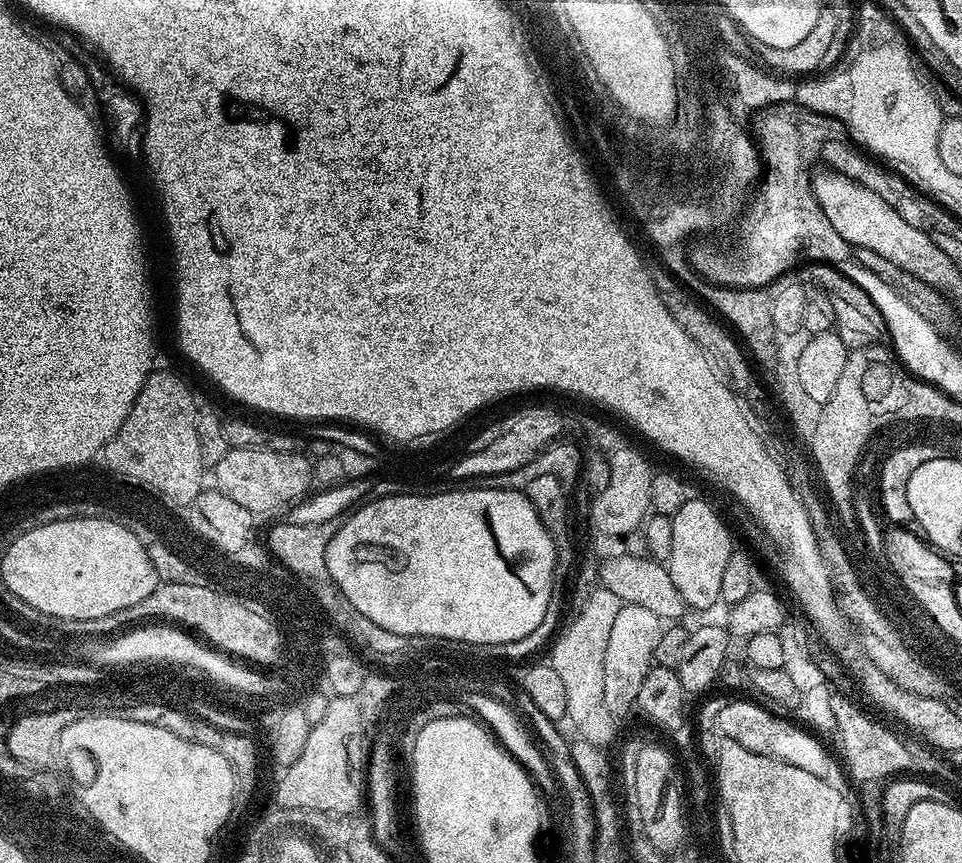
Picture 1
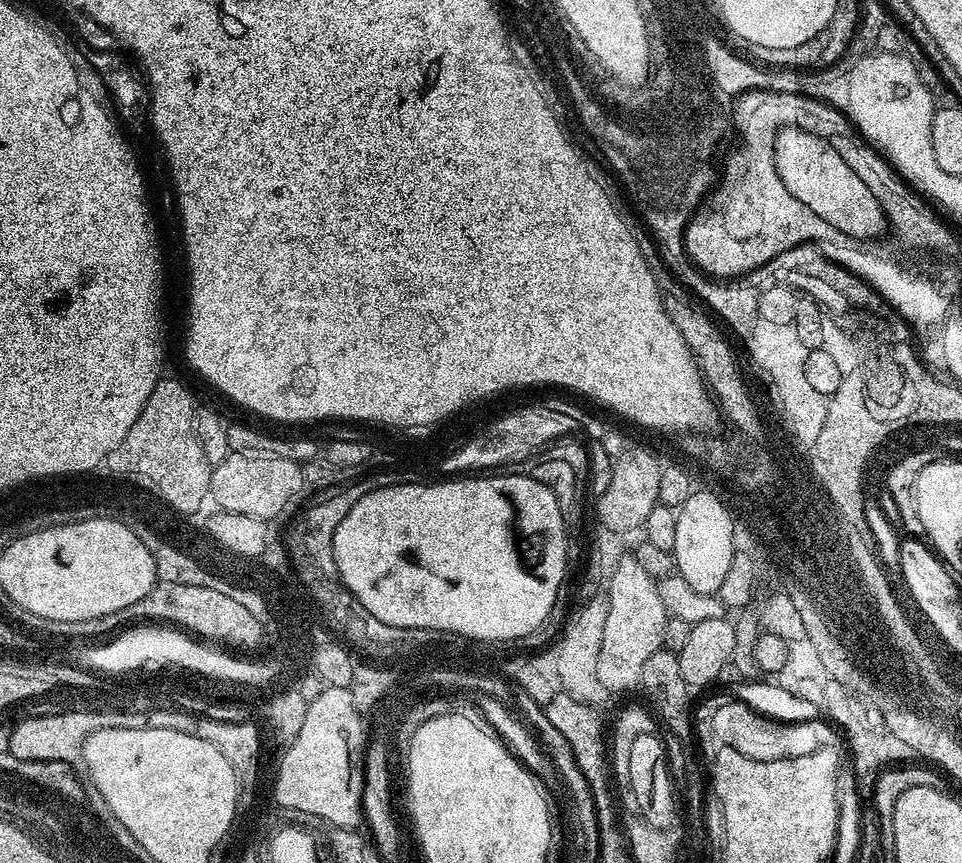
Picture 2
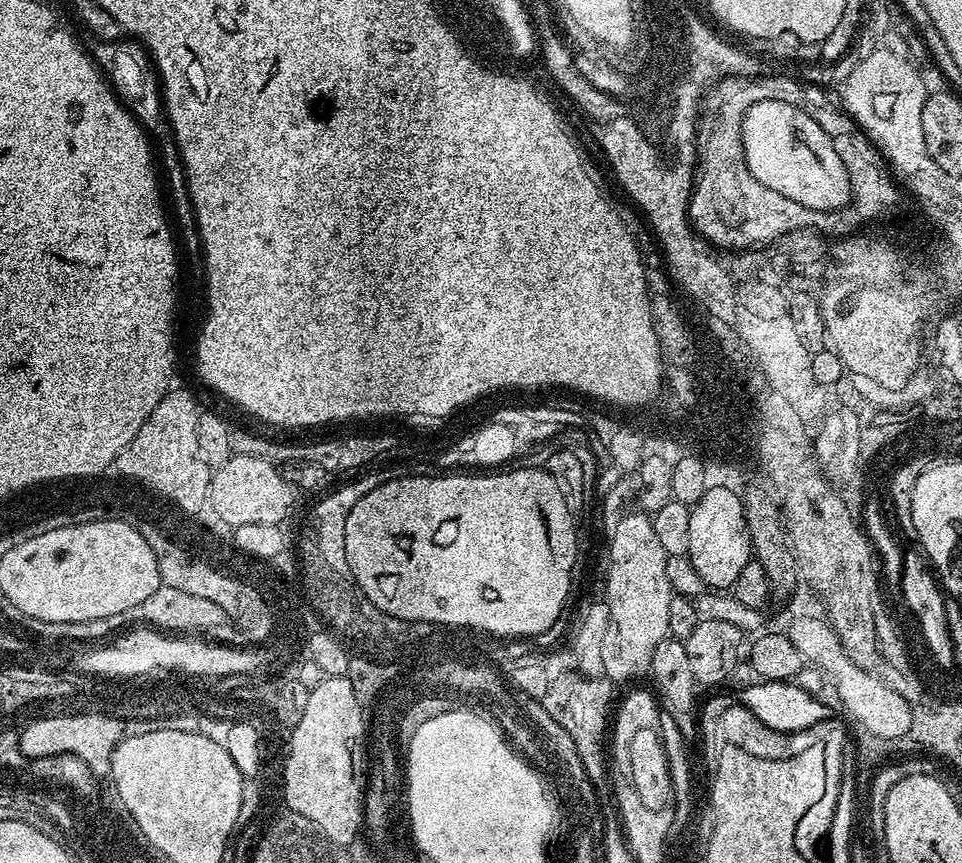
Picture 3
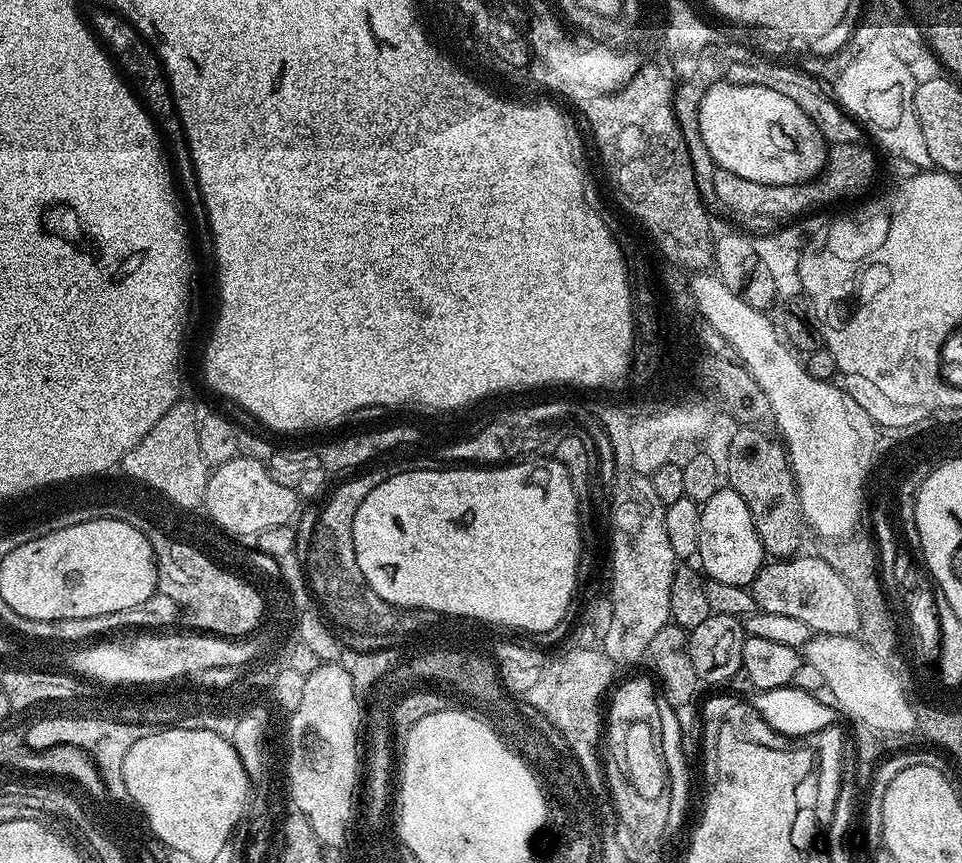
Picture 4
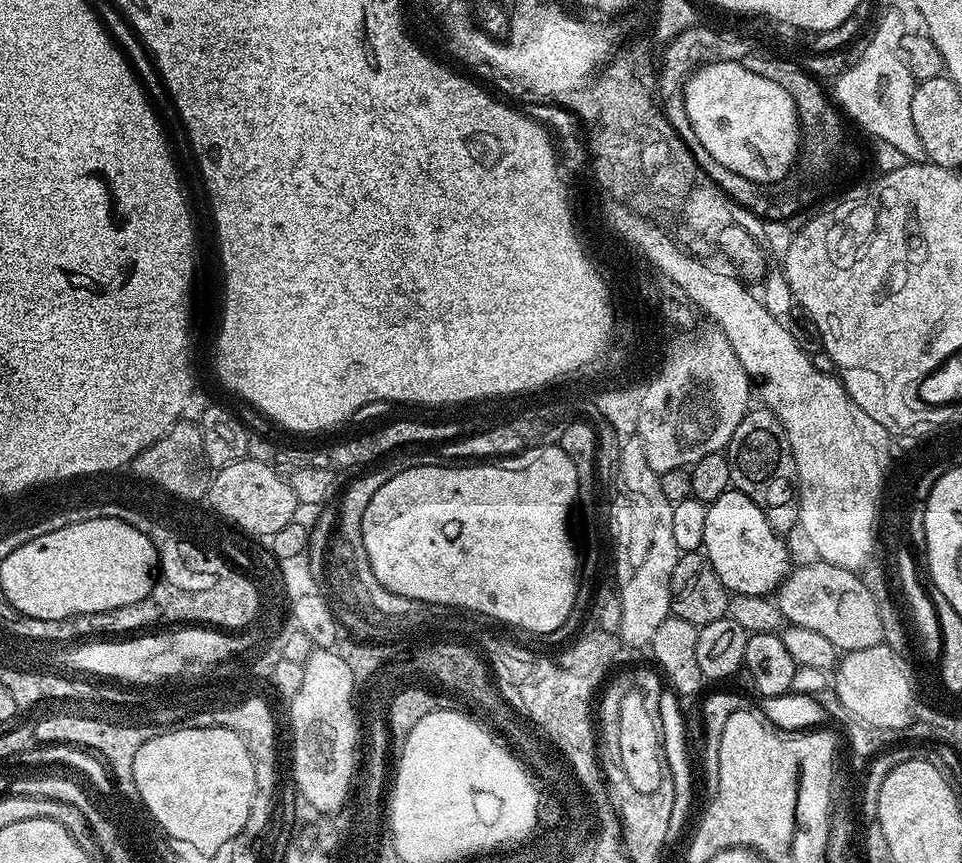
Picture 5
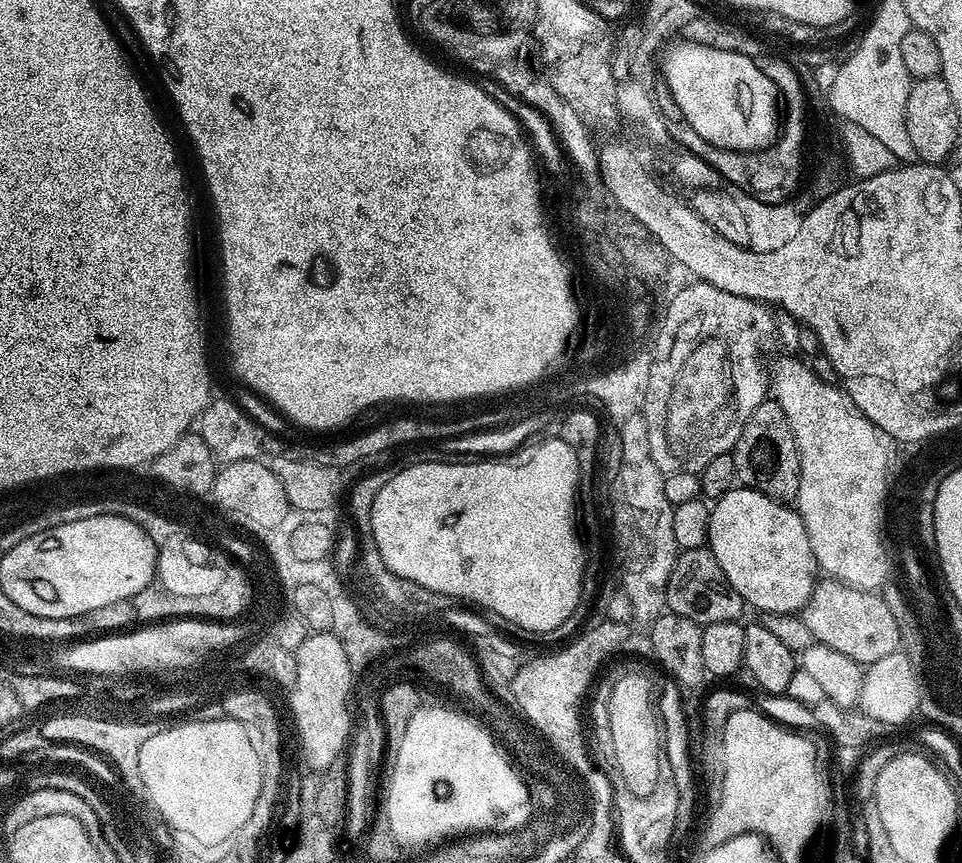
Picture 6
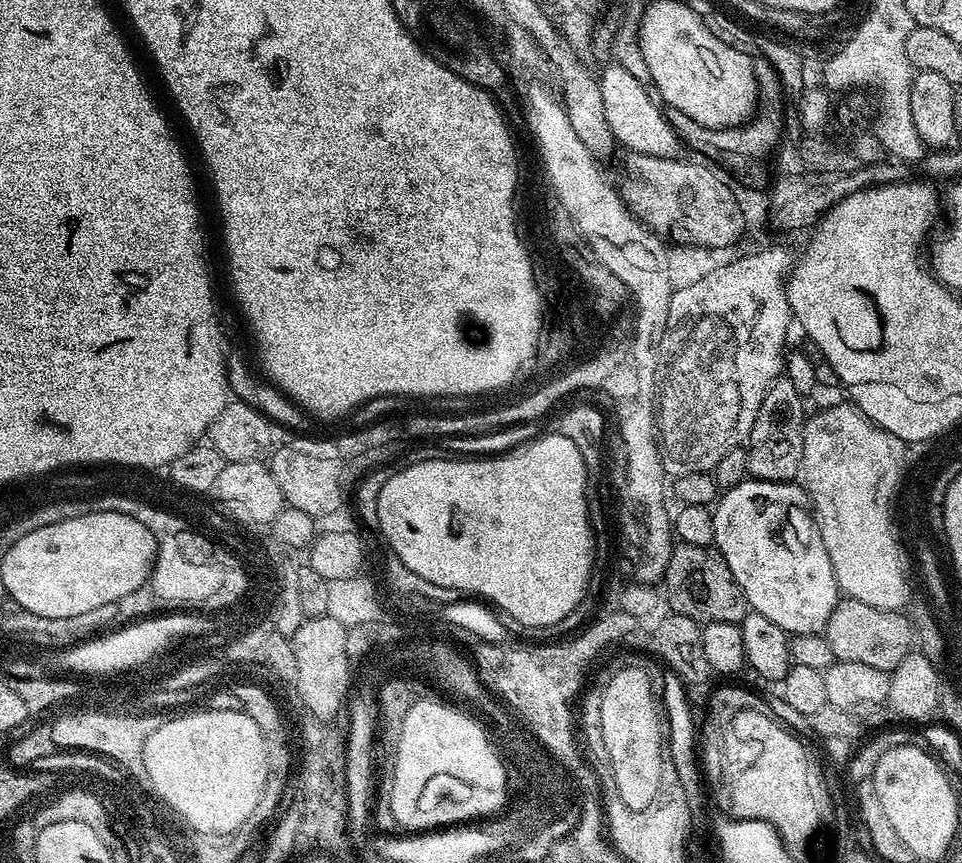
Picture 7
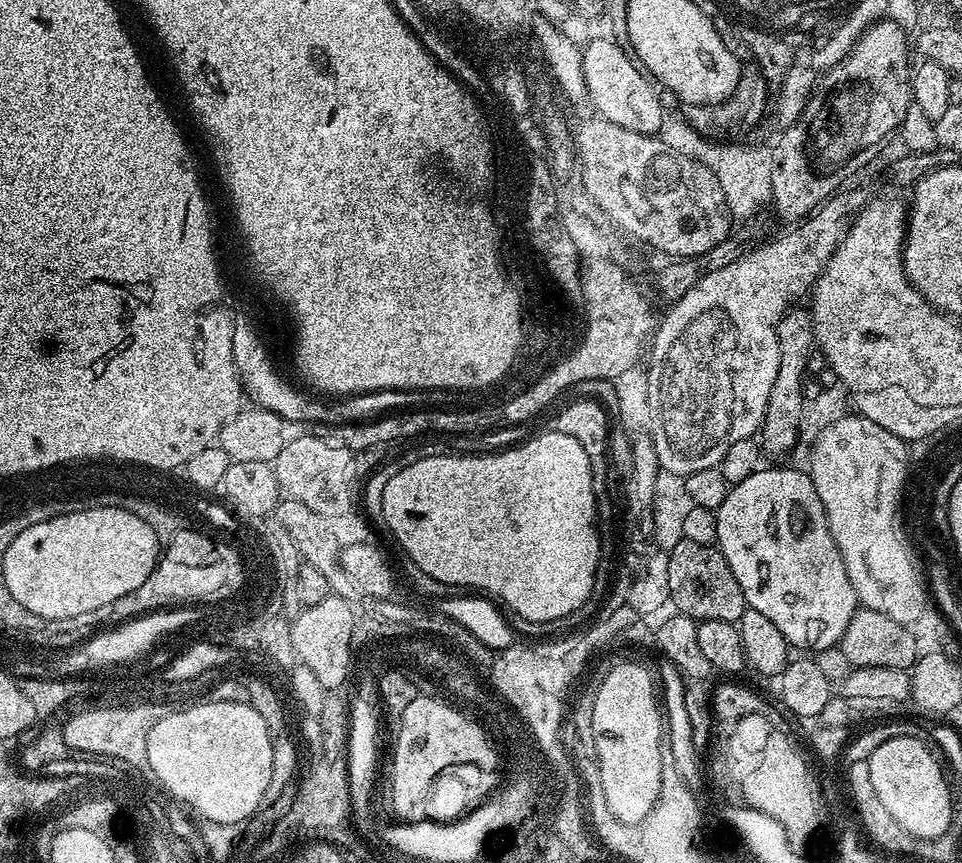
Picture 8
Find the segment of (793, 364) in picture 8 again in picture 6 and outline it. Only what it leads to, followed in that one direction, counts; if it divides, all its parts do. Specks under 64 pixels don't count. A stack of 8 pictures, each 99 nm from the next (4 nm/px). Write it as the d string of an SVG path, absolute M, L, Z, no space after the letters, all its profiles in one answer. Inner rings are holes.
M764 399L746 420L731 455L737 481L743 487L758 489L772 500L788 502L795 499L800 485L800 455L785 411L775 400Z

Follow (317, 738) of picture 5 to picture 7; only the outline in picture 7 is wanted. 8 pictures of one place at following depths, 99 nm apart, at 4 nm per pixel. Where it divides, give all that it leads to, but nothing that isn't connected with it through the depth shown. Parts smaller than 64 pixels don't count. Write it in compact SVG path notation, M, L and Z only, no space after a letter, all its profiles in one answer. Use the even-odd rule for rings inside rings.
M330 616L304 618L293 634L290 647L296 663L296 688L300 691L300 700L306 706L307 714L314 715L320 721L331 721L345 707L350 696L349 680L341 666L347 662L348 628L339 624Z

